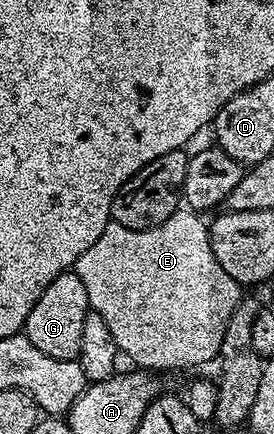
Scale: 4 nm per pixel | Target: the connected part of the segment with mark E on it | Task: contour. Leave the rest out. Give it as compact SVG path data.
M180 210L174 212L165 222L145 230L133 230L112 222L105 226L101 238L97 238L97 242L93 242L93 246L89 246L89 250L85 250L81 258L77 258L73 270L79 275L81 282L85 282L85 294L90 311L96 312L105 320L105 325L108 326L118 351L124 357L127 355L135 363L132 365L136 369L159 372L161 368L195 368L198 364L207 364L211 359L219 356L221 342L225 338L225 326L229 326L229 318L241 299L241 293L239 293L241 285L233 278L229 278L229 274L221 270L221 262L213 258L209 224L206 219L204 221L203 219L204 217L194 210Z

